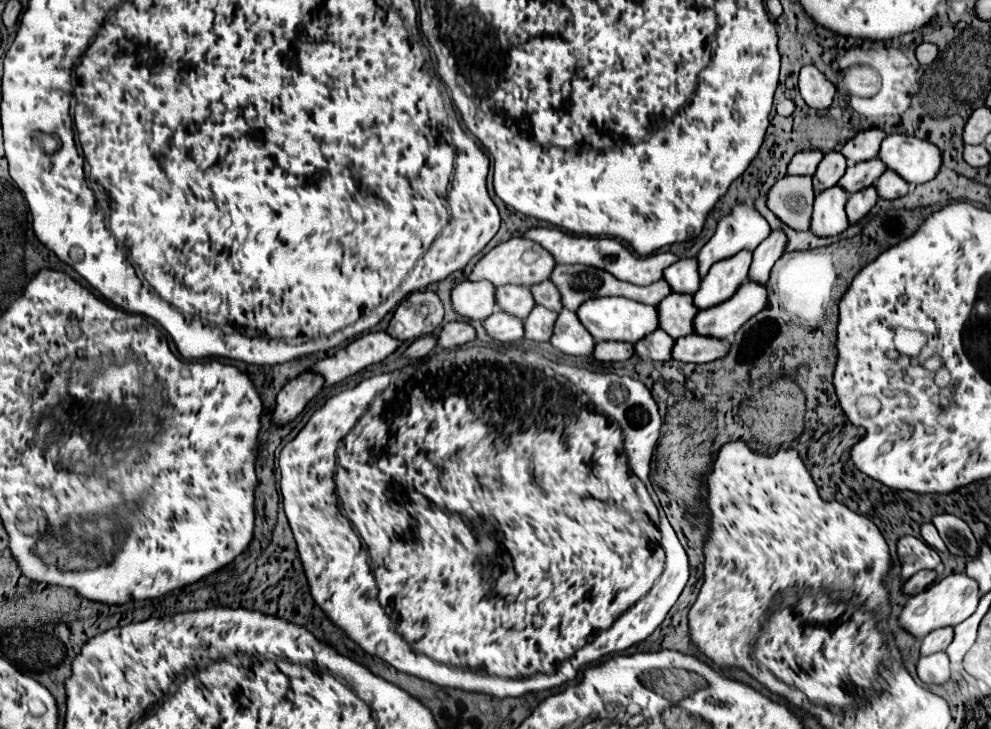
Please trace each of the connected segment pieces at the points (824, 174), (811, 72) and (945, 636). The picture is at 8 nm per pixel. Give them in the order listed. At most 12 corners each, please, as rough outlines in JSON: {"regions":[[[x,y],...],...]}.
{"regions":[[[840,152],[822,158],[812,176],[814,194],[836,186],[846,172]],[[816,66],[800,70],[800,96],[810,108],[832,104],[836,88]],[[952,628],[930,632],[920,656],[942,652],[952,640]]]}

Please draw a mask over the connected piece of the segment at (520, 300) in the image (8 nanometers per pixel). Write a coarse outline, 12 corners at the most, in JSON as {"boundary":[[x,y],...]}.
{"boundary":[[526,286],[496,288],[496,304],[524,320],[534,308]]}

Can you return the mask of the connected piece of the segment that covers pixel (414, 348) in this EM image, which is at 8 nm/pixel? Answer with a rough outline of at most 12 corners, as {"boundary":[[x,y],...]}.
{"boundary":[[436,336],[414,340],[404,356],[410,360],[424,358],[436,348]]}

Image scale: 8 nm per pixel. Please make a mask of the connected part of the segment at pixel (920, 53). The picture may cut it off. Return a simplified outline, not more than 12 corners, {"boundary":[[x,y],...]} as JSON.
{"boundary":[[920,44],[916,48],[916,60],[930,64],[938,54],[934,44]]}

